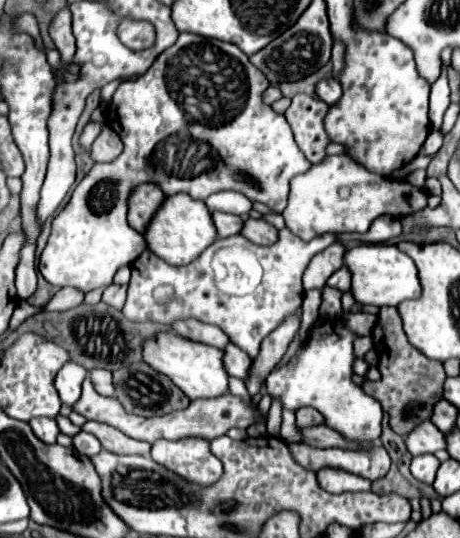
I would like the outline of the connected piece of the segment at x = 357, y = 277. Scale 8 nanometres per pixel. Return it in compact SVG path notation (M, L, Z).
M390 244L354 246L344 254L344 264L352 272L352 296L360 304L398 306L402 300L416 300L418 296L422 296L416 264L398 246L390 246Z

